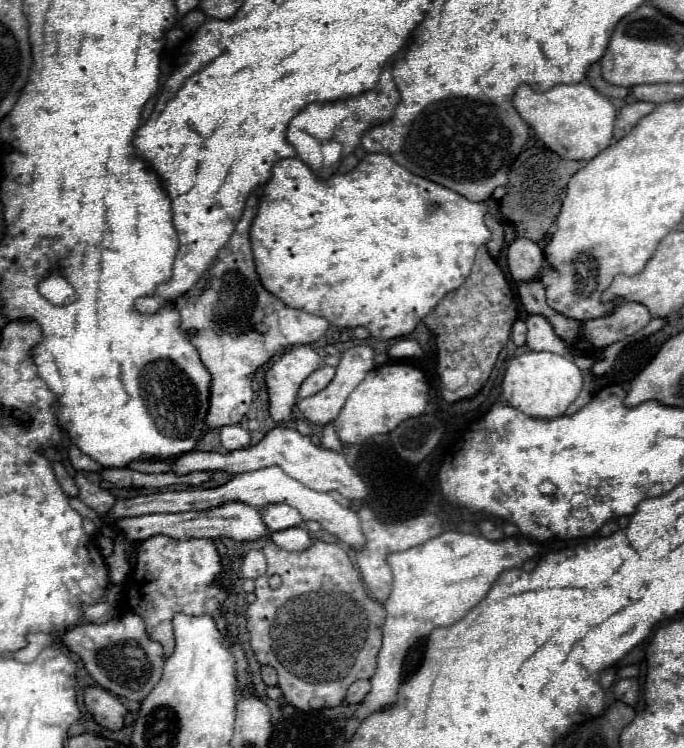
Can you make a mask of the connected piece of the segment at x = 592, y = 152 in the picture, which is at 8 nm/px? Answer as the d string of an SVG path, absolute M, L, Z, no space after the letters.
M586 82L558 84L548 92L534 92L528 84L522 84L516 90L512 102L522 120L534 130L538 140L542 140L552 152L566 160L590 160L606 150L612 142L616 110L604 94Z

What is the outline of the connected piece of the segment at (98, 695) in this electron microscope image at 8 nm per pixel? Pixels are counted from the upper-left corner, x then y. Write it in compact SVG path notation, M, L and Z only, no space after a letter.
M88 686L84 690L84 704L86 704L86 710L90 712L90 716L94 718L94 722L98 722L100 726L104 726L112 732L116 732L124 726L122 722L124 722L126 706L112 692L108 692L100 686Z

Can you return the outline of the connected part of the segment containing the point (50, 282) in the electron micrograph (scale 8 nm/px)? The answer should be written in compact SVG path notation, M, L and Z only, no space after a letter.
M58 272L50 274L44 282L40 282L38 290L46 300L50 300L56 306L64 306L64 304L74 302L74 288Z

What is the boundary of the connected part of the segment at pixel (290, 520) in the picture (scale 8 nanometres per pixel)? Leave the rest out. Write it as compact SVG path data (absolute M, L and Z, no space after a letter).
M270 504L262 518L264 518L268 530L272 530L272 532L286 530L292 526L302 526L306 522L302 518L302 514L298 514L298 510L294 510L292 506L286 506L286 504Z

